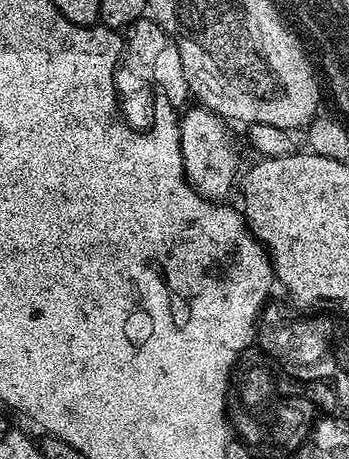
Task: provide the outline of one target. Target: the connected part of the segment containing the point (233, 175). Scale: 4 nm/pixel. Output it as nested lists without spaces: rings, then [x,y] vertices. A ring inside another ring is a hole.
[[[196,107],[189,109],[186,113],[180,114],[179,120],[179,143],[183,151],[183,167],[185,168],[185,180],[200,197],[206,197],[209,201],[224,202],[225,197],[233,189],[233,184],[238,184],[239,173],[237,177],[237,149],[233,146],[233,137],[229,134],[230,126],[222,118],[213,113],[210,109]]]

